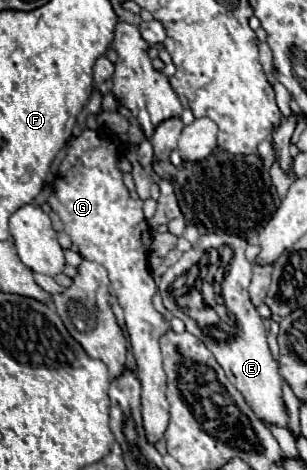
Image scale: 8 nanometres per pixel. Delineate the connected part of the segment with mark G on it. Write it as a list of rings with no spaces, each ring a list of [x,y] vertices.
[[[85,129],[77,139],[73,139],[67,157],[57,169],[55,189],[49,197],[51,209],[65,223],[65,233],[79,247],[79,253],[85,259],[101,263],[109,271],[111,293],[119,297],[119,305],[125,311],[127,331],[131,335],[133,355],[137,363],[137,373],[143,385],[141,403],[143,403],[143,427],[149,443],[163,439],[163,433],[169,423],[169,403],[165,399],[165,371],[161,363],[159,337],[165,333],[169,323],[157,313],[151,305],[151,297],[157,293],[157,285],[149,273],[147,257],[151,249],[151,237],[145,233],[149,225],[143,215],[143,201],[129,197],[127,187],[123,185],[123,173],[117,169],[117,147],[99,131]]]

